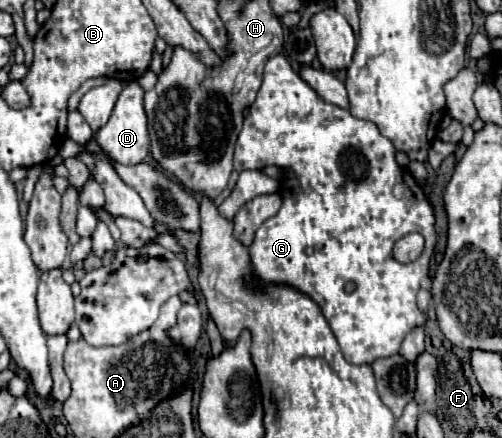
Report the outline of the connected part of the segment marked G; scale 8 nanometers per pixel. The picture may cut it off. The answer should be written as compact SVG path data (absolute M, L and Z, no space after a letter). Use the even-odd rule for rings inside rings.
M278 54L266 62L262 86L244 120L234 152L236 172L262 170L272 164L284 168L288 176L280 184L284 198L282 208L256 230L250 246L256 274L264 282L288 284L310 296L320 306L348 362L370 364L376 358L396 354L402 338L426 320L416 306L416 294L428 276L436 232L432 206L416 180L396 164L392 142L384 138L372 122L354 118L346 108L326 104L316 90L298 76L288 60ZM410 232L422 234L426 248L412 264L398 264L392 258L392 246ZM348 280L356 282L352 294L344 292Z

